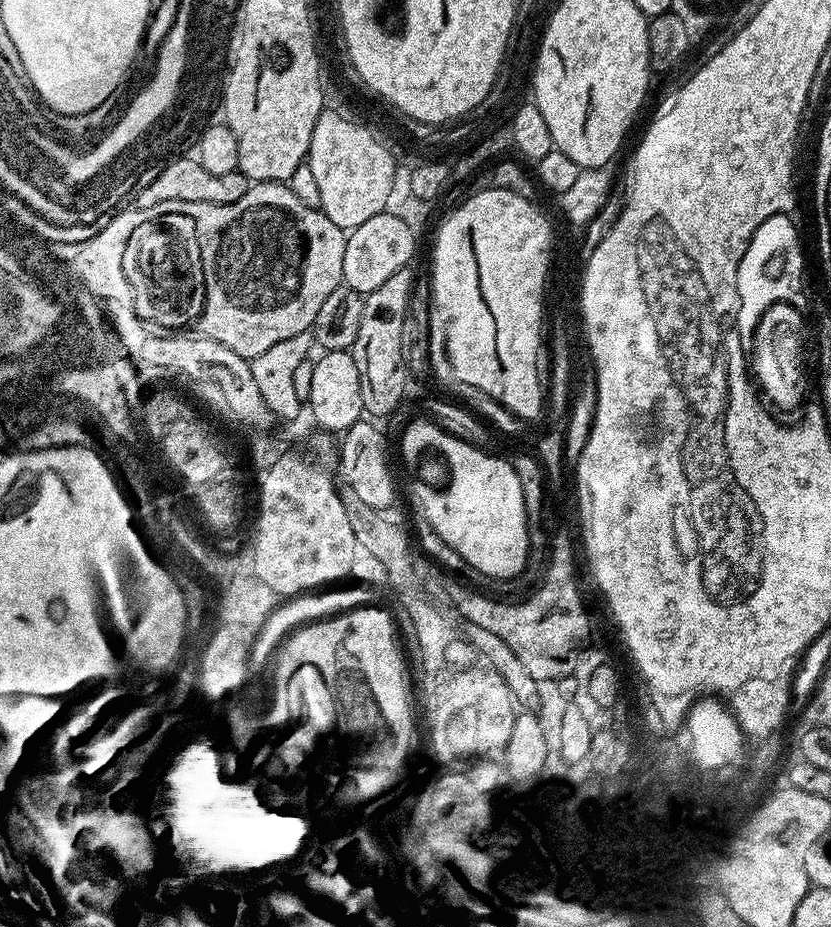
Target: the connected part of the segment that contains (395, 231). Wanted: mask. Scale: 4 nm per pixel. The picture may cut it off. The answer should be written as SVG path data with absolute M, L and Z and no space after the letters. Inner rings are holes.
M382 211L374 214L374 218L362 222L362 226L351 229L346 236L346 254L342 254L343 283L349 288L367 294L378 290L386 278L398 274L398 270L409 267L416 252L417 233L402 222L402 218L394 218L394 214Z

